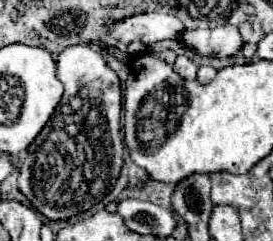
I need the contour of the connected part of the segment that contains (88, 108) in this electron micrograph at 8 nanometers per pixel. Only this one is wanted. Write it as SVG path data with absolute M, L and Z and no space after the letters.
M71 45L59 53L57 77L65 85L65 93L39 137L27 149L27 157L19 169L19 189L47 219L69 219L97 205L119 177L125 151L121 137L121 81L105 57L87 45Z

